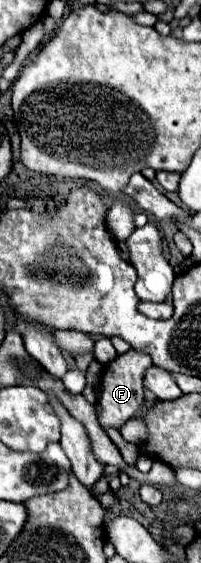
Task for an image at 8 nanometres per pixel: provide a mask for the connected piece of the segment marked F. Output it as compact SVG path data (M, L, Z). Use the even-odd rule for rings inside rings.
M135 349L127 351L122 355L117 355L115 361L107 363L101 371L101 379L97 385L97 405L99 409L99 423L101 427L107 429L121 429L129 419L133 419L137 415L137 411L141 409L143 401L145 401L145 385L143 385L143 375L145 371L151 367L151 357L143 355Z

